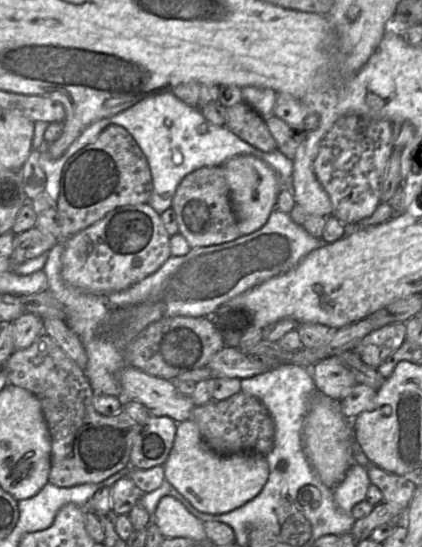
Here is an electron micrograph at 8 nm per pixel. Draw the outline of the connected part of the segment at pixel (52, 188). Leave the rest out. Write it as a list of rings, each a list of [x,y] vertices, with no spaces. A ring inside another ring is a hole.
[[[166,91],[147,97],[130,108],[93,122],[75,139],[60,158],[51,158],[44,150],[44,133],[49,125],[45,121],[36,121],[32,141],[33,149],[41,149],[39,164],[46,176],[45,193],[57,201],[60,192],[60,178],[65,163],[77,151],[94,142],[100,133],[110,125],[125,128],[135,139],[145,154],[152,175],[153,191],[148,200],[158,214],[171,208],[172,199],[182,179],[201,167],[222,166],[229,159],[239,155],[252,155],[266,162],[277,174],[282,186],[289,185],[293,172],[293,162],[278,149],[263,152],[240,139],[226,126],[210,123],[198,107],[191,107],[180,101],[172,91]]]

